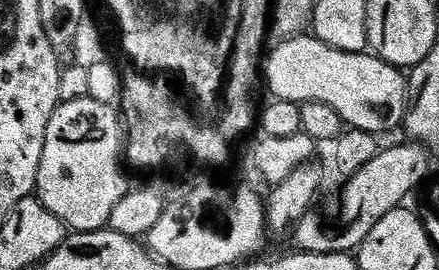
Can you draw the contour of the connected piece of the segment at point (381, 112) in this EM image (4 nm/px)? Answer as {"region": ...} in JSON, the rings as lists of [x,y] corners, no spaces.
{"region":[[[315,36],[286,38],[277,46],[280,47],[272,55],[269,53],[266,58],[266,82],[268,78],[268,86],[272,89],[271,97],[301,104],[330,104],[330,108],[334,108],[334,112],[338,112],[338,116],[342,116],[344,123],[351,129],[377,136],[384,136],[387,130],[392,130],[395,126],[397,129],[403,123],[404,111],[408,109],[408,78],[401,67],[391,66],[371,52],[342,52],[338,48],[326,45]]]}

